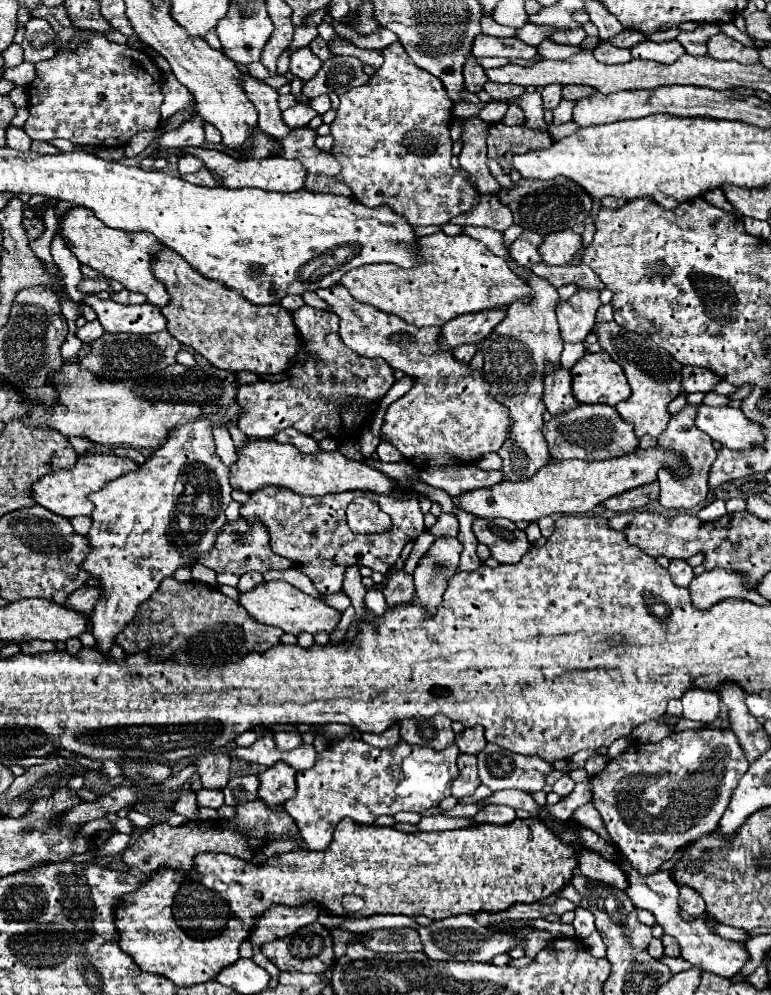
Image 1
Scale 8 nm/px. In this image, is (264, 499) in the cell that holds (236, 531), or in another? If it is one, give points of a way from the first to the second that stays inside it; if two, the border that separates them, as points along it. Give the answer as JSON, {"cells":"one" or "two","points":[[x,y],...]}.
{"cells":"two","points":[[239,517],[243,517],[245,520],[250,521]]}

